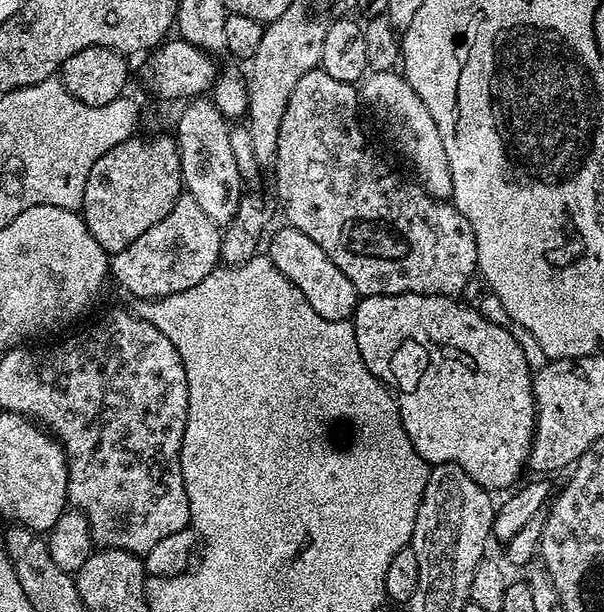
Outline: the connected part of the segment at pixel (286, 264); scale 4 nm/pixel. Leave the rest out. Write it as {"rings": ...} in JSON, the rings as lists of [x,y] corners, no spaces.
{"rings":[[[288,225],[282,228],[272,237],[267,257],[303,293],[315,313],[327,320],[350,320],[359,302],[355,285],[305,233]]]}

